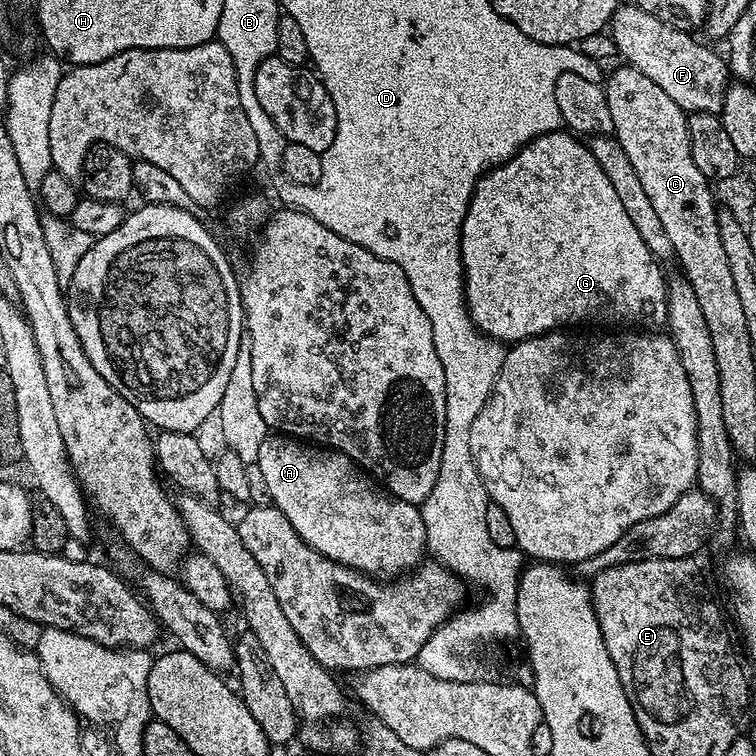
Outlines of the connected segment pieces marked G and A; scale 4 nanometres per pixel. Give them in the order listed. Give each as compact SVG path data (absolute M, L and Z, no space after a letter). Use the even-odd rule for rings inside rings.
M568 130L547 132L544 136L536 137L529 144L525 144L517 156L511 156L499 168L491 168L489 172L481 176L480 181L476 184L474 194L470 198L470 206L466 210L466 218L460 227L460 257L464 263L464 303L468 305L469 316L472 317L472 321L476 323L476 327L484 335L491 336L492 339L501 341L508 346L517 344L519 340L529 340L535 336L541 336L544 332L555 332L561 326L576 326L572 324L580 324L583 320L613 320L616 324L624 324L620 326L643 326L648 330L655 329L657 326L667 325L668 322L668 287L666 285L665 273L660 273L661 265L650 254L646 242L642 242L642 237L638 234L638 229L634 227L634 222L630 222L629 216L626 215L626 210L622 207L621 200L618 199L618 193L614 191L614 186L610 183L610 178L606 178L606 174L602 171L602 166L598 166L598 159L594 158L594 154L591 152L589 145Z
M270 434L264 439L262 446L258 446L255 463L266 478L269 501L278 510L282 510L286 518L290 518L290 526L294 526L294 530L298 530L300 537L316 552L323 553L339 564L346 564L350 568L357 568L360 572L380 578L395 577L392 575L397 570L404 567L411 569L419 565L425 557L428 547L426 522L422 522L419 507L393 496L371 475L361 471L346 454L299 438Z

